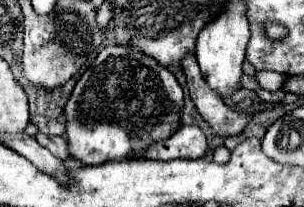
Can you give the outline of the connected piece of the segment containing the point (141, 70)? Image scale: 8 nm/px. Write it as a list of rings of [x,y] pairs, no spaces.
[[[107,45],[81,75],[65,105],[69,155],[83,165],[131,159],[129,153],[145,153],[149,145],[167,141],[181,125],[181,109],[183,89],[173,73],[143,53]]]

